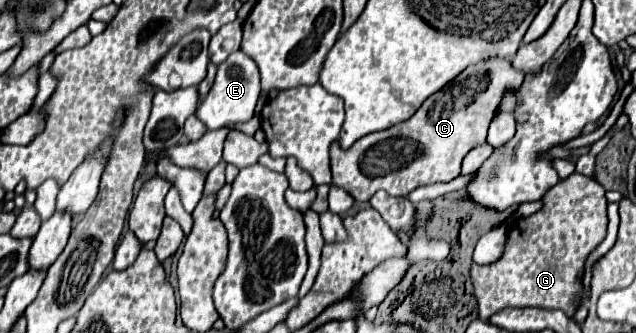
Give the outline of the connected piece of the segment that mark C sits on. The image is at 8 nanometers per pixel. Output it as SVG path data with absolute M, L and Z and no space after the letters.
M488 58L488 62L480 62L476 66L468 66L464 74L458 74L440 94L432 94L424 106L406 122L400 122L384 132L374 132L360 138L348 150L342 150L338 144L330 148L330 162L332 162L332 182L344 188L354 200L368 202L378 190L386 190L390 196L406 196L418 186L434 184L434 182L450 182L460 174L460 166L464 156L486 142L488 126L498 112L498 106L504 98L506 88L520 88L524 80L524 72L516 70L510 60L504 58Z

